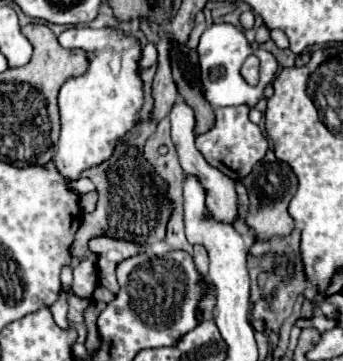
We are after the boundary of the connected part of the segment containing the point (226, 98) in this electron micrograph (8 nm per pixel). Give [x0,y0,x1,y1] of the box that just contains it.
[198,23,278,107]

